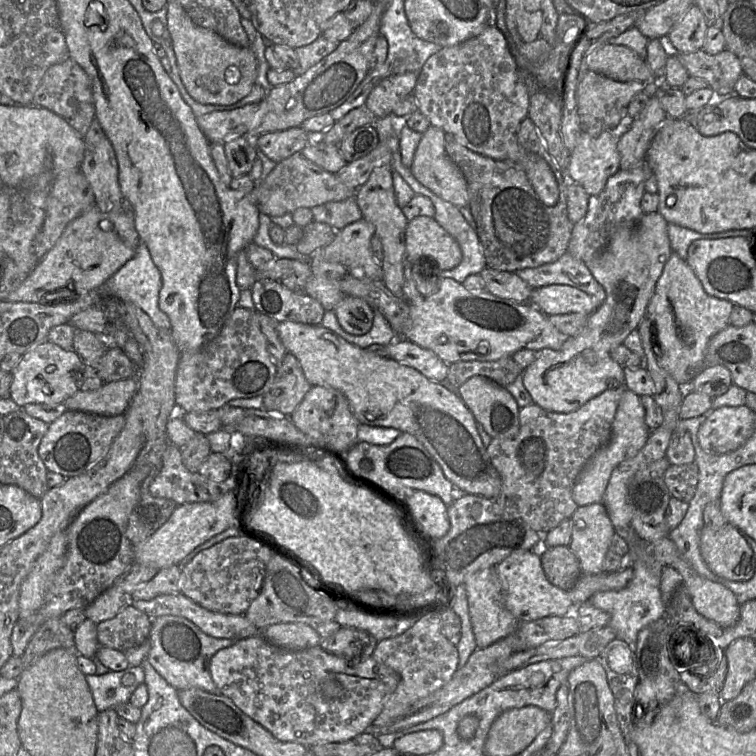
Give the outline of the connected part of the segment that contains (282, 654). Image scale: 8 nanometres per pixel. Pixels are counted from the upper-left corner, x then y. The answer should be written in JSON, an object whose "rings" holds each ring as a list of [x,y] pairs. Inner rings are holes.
{"rings":[[[259,633],[216,652],[209,661],[209,671],[219,693],[229,697],[274,737],[307,747],[343,743],[368,731],[400,682],[396,671],[378,663],[372,656],[365,661],[348,661],[320,646],[287,650],[269,643]]]}

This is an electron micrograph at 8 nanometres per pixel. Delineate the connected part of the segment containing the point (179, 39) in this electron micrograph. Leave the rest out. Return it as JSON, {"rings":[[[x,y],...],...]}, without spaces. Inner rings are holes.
{"rings":[[[168,1],[167,25],[181,80],[198,103],[230,105],[246,97],[256,83],[258,63],[251,47],[234,45],[214,31],[196,25],[177,2]]]}

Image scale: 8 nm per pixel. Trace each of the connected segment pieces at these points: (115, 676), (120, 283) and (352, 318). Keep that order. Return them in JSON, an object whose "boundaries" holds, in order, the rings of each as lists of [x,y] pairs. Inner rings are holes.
{"boundaries":[[[[129,666],[118,672],[109,670],[104,675],[87,675],[85,679],[97,711],[102,712],[127,703],[138,685],[144,682],[145,675],[141,666]],[[126,674],[134,675],[133,684],[127,687],[121,684],[121,678]]],[[[139,241],[135,255],[129,259],[114,275],[98,287],[98,297],[115,296],[122,302],[132,302],[142,309],[159,328],[170,329],[169,317],[159,308],[159,291],[162,280],[159,269],[154,264],[149,249]]],[[[345,295],[333,311],[341,327],[352,335],[364,335],[373,325],[374,309],[362,298]]]]}

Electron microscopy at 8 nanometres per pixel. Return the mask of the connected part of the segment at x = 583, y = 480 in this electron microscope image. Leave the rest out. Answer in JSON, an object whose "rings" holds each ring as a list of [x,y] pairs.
{"rings":[[[625,388],[612,424],[609,441],[602,446],[587,462],[578,475],[573,488],[572,497],[578,506],[601,503],[613,470],[623,461],[633,457],[645,445],[651,429],[645,422],[645,408],[640,396]]]}

